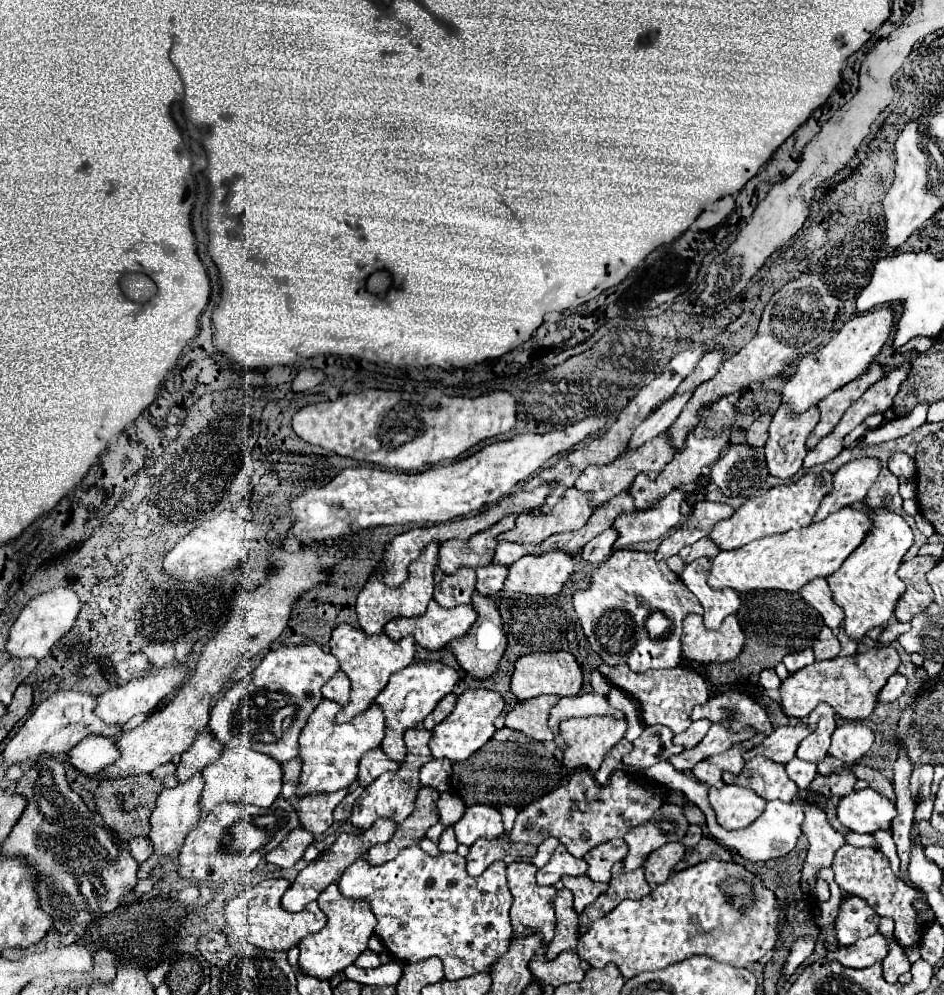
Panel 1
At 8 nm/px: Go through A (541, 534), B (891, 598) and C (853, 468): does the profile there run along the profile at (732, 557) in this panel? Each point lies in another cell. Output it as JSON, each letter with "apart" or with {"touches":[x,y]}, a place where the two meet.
{"A":"apart","B":{"touches":[857,546]},"C":{"touches":[830,513]}}

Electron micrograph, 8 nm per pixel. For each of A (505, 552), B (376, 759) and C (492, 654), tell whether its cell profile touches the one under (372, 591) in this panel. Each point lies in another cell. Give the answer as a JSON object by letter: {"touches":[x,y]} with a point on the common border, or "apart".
{"A":"apart","B":"apart","C":"apart"}

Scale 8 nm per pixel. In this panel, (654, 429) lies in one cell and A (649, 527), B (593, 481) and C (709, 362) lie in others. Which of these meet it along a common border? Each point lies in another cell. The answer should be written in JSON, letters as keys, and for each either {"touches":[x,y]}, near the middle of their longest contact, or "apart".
{"A":"apart","B":{"touches":[648,440]},"C":{"touches":[685,390]}}

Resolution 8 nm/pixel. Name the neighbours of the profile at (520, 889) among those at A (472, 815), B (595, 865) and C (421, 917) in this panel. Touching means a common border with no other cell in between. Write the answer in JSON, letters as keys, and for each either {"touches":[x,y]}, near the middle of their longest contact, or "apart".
{"A":"apart","B":"apart","C":{"touches":[511,900]}}

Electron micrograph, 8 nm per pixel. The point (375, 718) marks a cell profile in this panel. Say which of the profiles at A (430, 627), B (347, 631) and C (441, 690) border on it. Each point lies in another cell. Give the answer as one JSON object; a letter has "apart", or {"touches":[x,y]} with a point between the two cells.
{"A":"apart","B":{"touches":[352,717]},"C":{"touches":[383,722]}}

